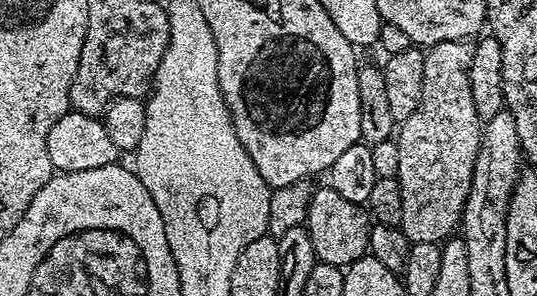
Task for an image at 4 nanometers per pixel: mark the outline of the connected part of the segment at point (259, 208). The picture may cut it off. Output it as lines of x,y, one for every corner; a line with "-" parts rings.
212,43
212,44
211,44
211,48
167,48
167,49
166,49
166,50
165,50
165,54
164,54
164,55
163,55
163,57
162,57
162,58
161,58
161,66
160,66
160,67
159,67
159,69
158,69
158,70
157,70
157,74
156,74
156,75
155,75
155,83
154,83
154,88
153,88
153,91
152,91
152,92
151,92
151,93
150,93
150,95
148,95
148,96
147,96
147,97
146,97
146,100
145,100
145,103
146,103
146,106
147,106
147,125
146,125
146,126
145,126
145,134
141,134
141,146
137,146
137,147
136,147
136,148
135,148
135,151
134,151
134,153
133,153
133,159
135,159
135,164
134,164
134,163
133,163
133,171
134,171
134,173
135,173
135,175
136,175
136,176
138,176
138,177
139,177
139,181
141,181
141,182
142,182
142,184
143,184
143,185
144,185
144,186
145,186
145,190
149,190
149,194
150,194
150,195
151,195
151,197
152,197
152,198
153,198
153,202
154,202
154,203
155,203
155,205
156,205
156,206
157,206
157,210
161,210
161,218
162,218
162,219
163,219
163,221
164,221
164,222
165,222
165,234
166,234
166,235
167,235
167,237
168,237
168,238
169,238
169,250
170,250
170,251
171,251
171,253
172,253
172,254
173,254
173,262
174,262
174,263
175,263
175,264
176,264
176,263
177,263
177,261
179,261
179,260
227,260
227,256
235,256
235,257
236,257
236,258
241,258
241,250
245,250
245,246
249,246
249,242
254,242
254,240
256,240
256,238
261,238
261,237
262,237
262,236
266,236
266,235
268,235
268,230
267,230
267,223
268,223
268,222
269,222
269,198
270,198
270,197
271,197
271,193
272,193
272,191
273,191
273,189
271,189
271,187
270,187
270,186
269,186
269,185
267,185
267,183
266,183
266,182
265,182
265,178
261,178
261,174
259,174
259,173
258,173
258,172
257,172
257,166
255,166
255,165
254,165
254,164
253,164
253,158
249,158
249,154
248,154
248,153
247,153
247,151
246,151
246,150
245,150
245,148
244,148
244,147
243,147
243,146
241,146
241,138
237,138
237,130
236,130
236,129
235,129
235,127
234,127
234,126
233,126
233,118
232,118
232,117
231,117
231,112
230,112
230,111
229,111
229,109
228,109
228,108
227,108
227,103
226,103
226,102
225,102
225,98
224,98
224,97
223,97
223,94
222,94
222,92
221,92
221,86
220,86
220,85
219,85
219,78
218,78
218,76
217,76
217,48
213,48
213,43

